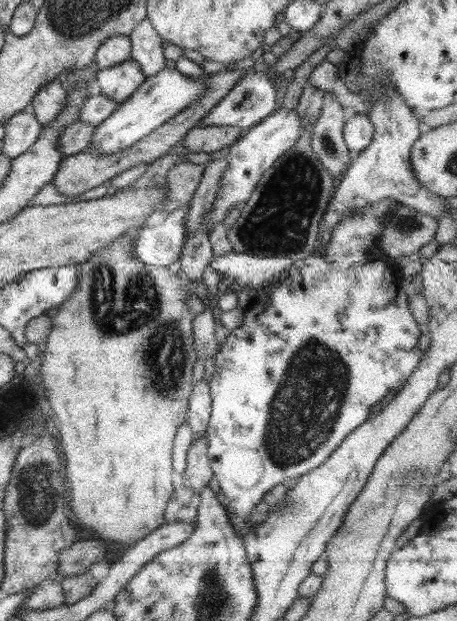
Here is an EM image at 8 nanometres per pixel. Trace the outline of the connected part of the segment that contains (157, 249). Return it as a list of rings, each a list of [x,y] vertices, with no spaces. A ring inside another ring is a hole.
[[[187,206],[176,208],[167,214],[164,223],[156,226],[145,225],[134,234],[134,255],[139,262],[146,265],[168,267],[180,259],[184,240],[186,239],[186,228],[183,219],[186,218]]]

